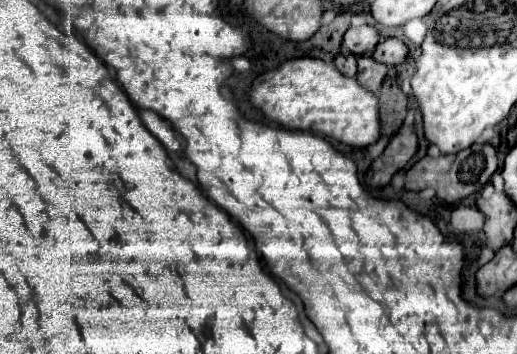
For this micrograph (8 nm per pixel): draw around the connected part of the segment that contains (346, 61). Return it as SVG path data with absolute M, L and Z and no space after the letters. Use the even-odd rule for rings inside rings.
M341 52L335 60L333 60L335 68L343 74L343 76L355 76L357 74L357 62L353 58L353 54L345 54Z

